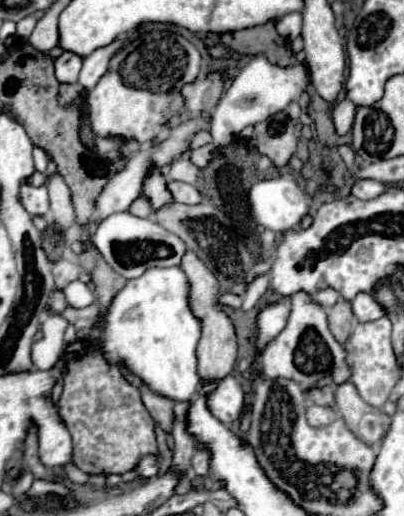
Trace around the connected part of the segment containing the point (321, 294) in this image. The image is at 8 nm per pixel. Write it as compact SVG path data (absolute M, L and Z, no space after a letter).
M325 288L325 290L319 290L317 294L313 294L313 300L319 302L321 306L333 306L339 300L339 294L333 288Z

